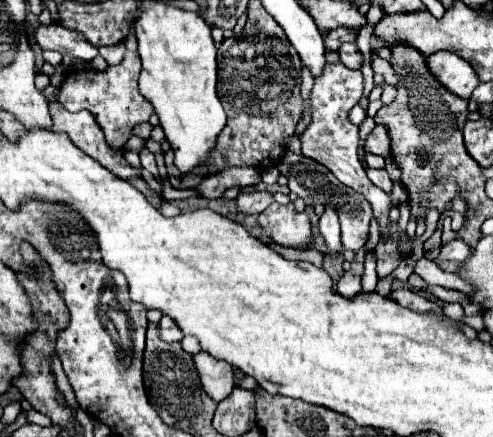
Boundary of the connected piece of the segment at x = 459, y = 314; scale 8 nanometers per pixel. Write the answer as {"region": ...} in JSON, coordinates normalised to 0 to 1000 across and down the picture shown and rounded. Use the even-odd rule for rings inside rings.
{"region":[[[899,693],[899,716],[911,725],[911,730],[923,730],[923,735],[935,735],[943,725],[939,716],[939,703],[931,693]]]}

